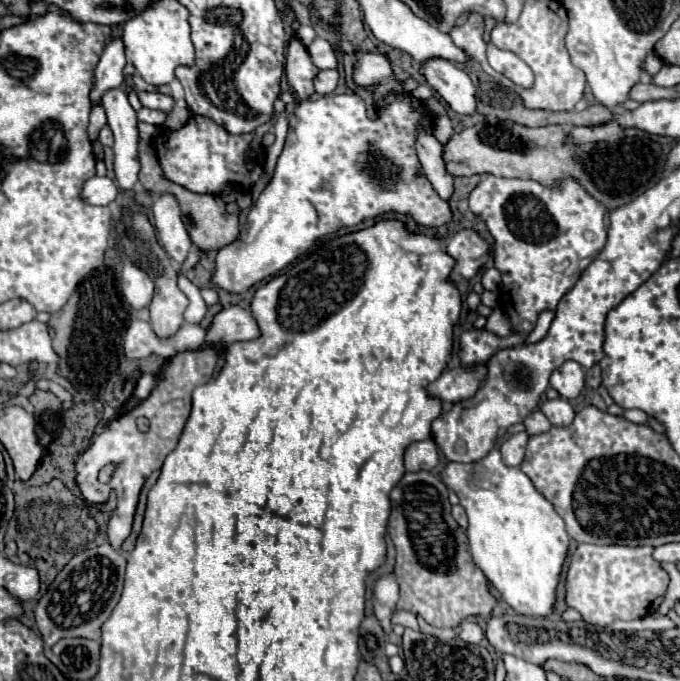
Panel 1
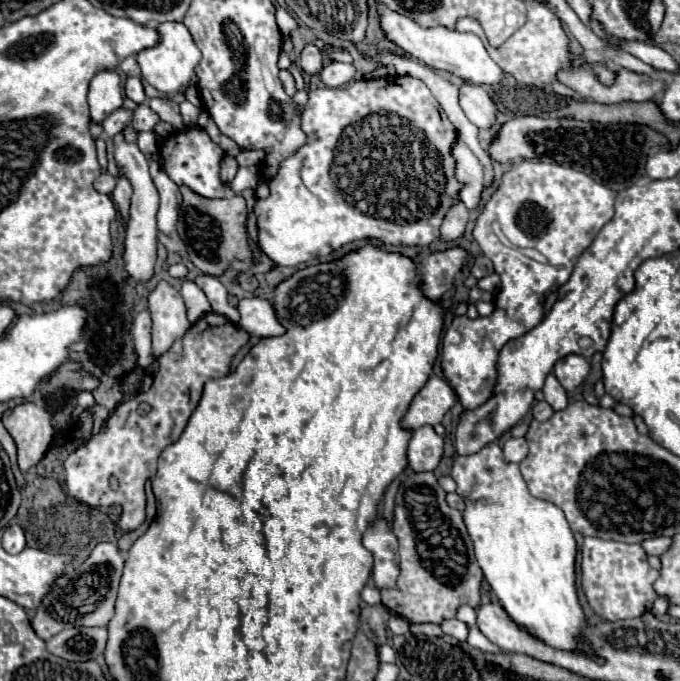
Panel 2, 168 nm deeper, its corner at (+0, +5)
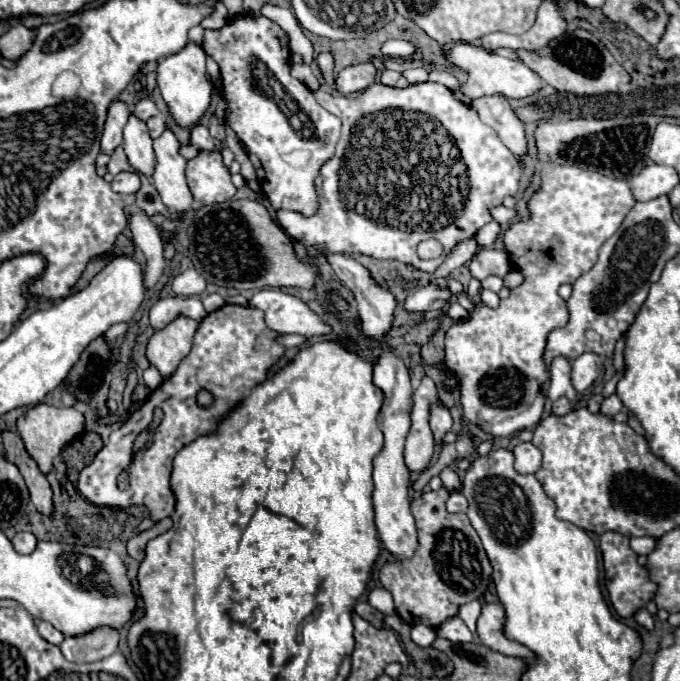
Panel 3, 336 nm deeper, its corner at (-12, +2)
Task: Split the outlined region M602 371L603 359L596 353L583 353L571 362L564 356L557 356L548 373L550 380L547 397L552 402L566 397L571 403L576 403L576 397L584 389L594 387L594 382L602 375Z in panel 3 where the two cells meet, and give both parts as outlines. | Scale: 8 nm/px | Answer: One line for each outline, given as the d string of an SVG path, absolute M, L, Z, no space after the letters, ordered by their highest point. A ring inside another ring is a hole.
M583 353L571 361L571 383L579 394L584 389L594 387L594 382L602 375L603 359L596 353Z
M557 356L553 359L551 369L549 371L549 388L547 389L547 397L552 401L557 401L560 397L566 397L571 403L576 403L576 392L571 383L571 362L564 356Z

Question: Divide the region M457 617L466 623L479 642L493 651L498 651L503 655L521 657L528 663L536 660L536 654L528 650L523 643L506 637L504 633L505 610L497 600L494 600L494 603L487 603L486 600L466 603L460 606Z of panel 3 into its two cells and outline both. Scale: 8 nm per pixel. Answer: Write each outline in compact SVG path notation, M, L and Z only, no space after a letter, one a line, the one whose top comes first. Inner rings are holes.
M474 600L466 605L460 606L457 617L460 617L470 632L477 634L477 619L480 617L482 607L482 600Z
M497 600L494 603L482 601L481 614L477 619L476 639L484 646L490 647L500 654L521 657L522 660L533 662L536 654L528 650L523 643L518 643L506 637L504 633L505 610L504 606Z

